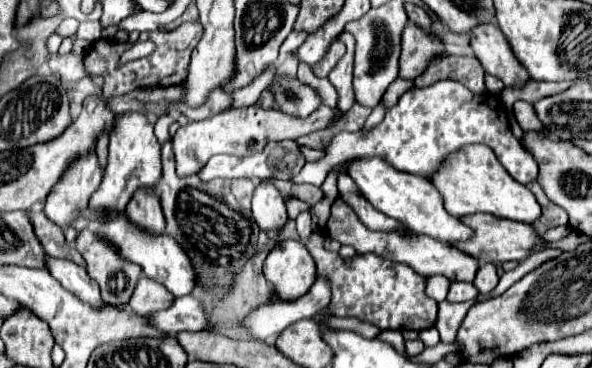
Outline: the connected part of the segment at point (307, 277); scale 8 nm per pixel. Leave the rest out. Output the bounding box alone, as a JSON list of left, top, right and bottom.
[264,241,316,301]

